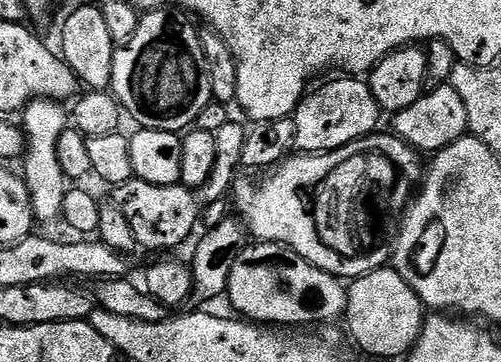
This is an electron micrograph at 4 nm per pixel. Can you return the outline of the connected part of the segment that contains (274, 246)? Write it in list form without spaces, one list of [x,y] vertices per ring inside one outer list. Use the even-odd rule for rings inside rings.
[[[253,242],[251,245],[245,246],[240,255],[234,261],[234,269],[230,269],[230,281],[226,292],[226,299],[232,302],[232,307],[237,316],[243,317],[245,320],[251,321],[257,325],[280,325],[276,323],[285,323],[286,326],[292,327],[295,323],[328,323],[331,319],[340,319],[346,309],[346,301],[348,293],[345,284],[341,282],[337,276],[326,273],[322,269],[318,269],[313,263],[307,263],[298,253],[294,253],[288,247],[282,246],[280,243],[261,243]]]

